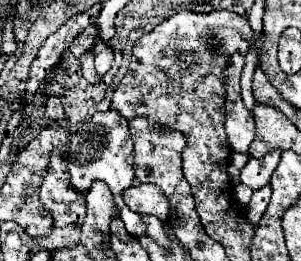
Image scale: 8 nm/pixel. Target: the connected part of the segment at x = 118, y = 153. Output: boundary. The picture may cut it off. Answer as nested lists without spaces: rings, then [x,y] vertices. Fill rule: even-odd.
[[[105,110],[105,112],[95,112],[89,122],[83,122],[81,128],[71,136],[69,142],[69,174],[71,174],[71,186],[75,190],[89,190],[89,184],[95,180],[103,180],[115,198],[115,204],[121,210],[121,218],[125,224],[125,230],[133,236],[143,236],[143,222],[141,216],[127,210],[123,202],[123,190],[133,184],[133,158],[131,158],[131,138],[129,138],[129,126],[127,120],[119,116],[115,110]]]

